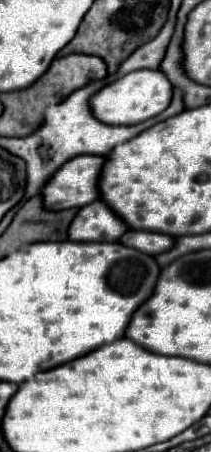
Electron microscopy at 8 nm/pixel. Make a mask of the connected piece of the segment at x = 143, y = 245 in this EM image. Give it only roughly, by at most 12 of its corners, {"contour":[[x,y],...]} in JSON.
{"contour":[[127,230],[121,244],[157,256],[173,246],[167,234]]}

